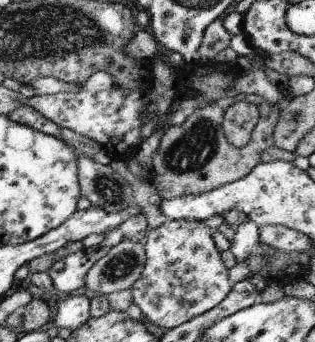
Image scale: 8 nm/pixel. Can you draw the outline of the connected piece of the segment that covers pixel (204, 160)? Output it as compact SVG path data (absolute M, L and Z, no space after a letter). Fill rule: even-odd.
M244 93L235 96L227 94L198 107L182 124L169 126L162 132L156 152L150 158L144 180L156 188L161 199L173 199L182 195L205 193L245 177L253 166L260 163L261 152L273 145L272 132L279 111L279 105L270 106L262 97ZM238 101L256 104L260 118L251 132L247 145L234 148L226 142L221 131L221 122L225 110Z

